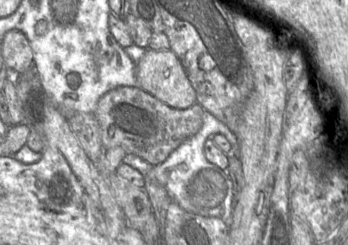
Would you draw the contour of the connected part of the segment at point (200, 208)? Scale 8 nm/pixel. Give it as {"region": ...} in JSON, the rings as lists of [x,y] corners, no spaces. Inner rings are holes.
{"region":[[[204,111],[203,123],[199,132],[185,140],[163,163],[154,166],[153,173],[157,181],[164,186],[170,199],[182,209],[200,216],[219,218],[229,227],[234,185],[229,174],[210,163],[204,154],[205,141],[214,134],[224,135],[231,144],[232,153],[238,157],[239,142],[234,132],[211,113]]]}

